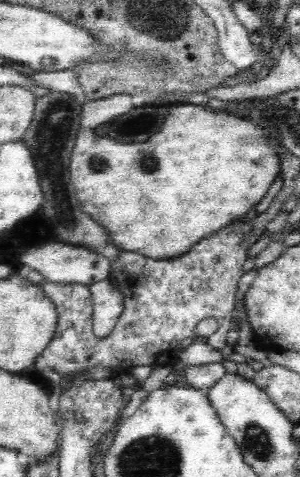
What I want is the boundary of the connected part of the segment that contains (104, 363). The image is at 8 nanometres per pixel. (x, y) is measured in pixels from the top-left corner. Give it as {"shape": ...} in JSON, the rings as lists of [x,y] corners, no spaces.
{"shape":[[[240,220],[234,221],[230,227],[220,231],[216,237],[208,237],[206,240],[200,241],[182,257],[176,257],[170,261],[153,260],[137,253],[120,250],[120,259],[111,262],[110,279],[116,282],[118,288],[124,292],[126,311],[122,313],[114,329],[103,338],[96,336],[93,331],[93,303],[90,285],[61,284],[43,279],[38,285],[42,293],[52,302],[57,313],[54,335],[41,354],[47,362],[47,366],[66,377],[66,375],[72,375],[72,373],[94,366],[110,368],[113,371],[112,375],[118,376],[139,365],[151,365],[154,368],[176,365],[181,357],[181,352],[186,349],[193,338],[194,326],[206,318],[213,318],[219,325],[218,329],[208,337],[208,345],[213,349],[222,350],[227,346],[227,333],[231,327],[237,283],[243,275],[242,265],[247,259],[247,252],[239,249],[236,242],[241,233],[248,228],[249,224],[240,224]]]}

